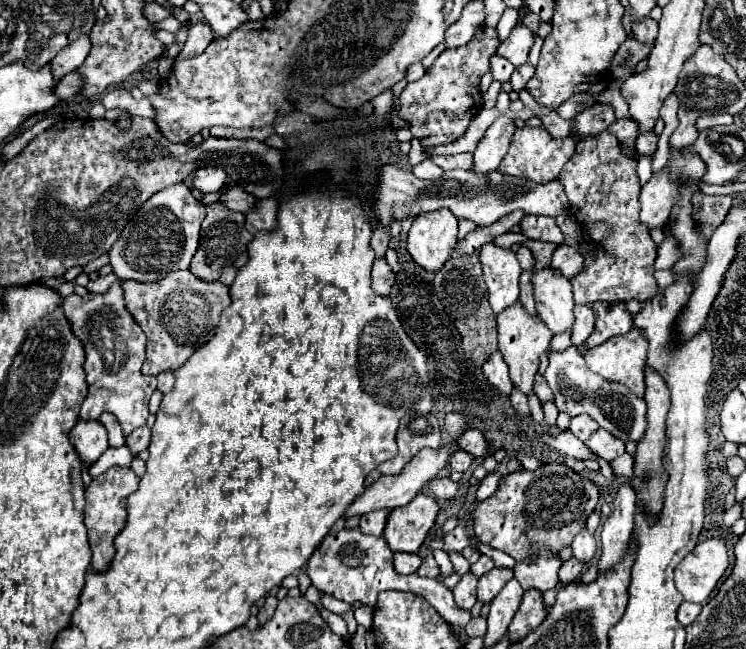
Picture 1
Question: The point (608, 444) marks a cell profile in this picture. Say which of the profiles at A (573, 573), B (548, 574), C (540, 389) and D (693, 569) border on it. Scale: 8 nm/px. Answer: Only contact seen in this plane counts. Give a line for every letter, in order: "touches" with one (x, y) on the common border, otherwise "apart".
A: apart
B: apart
C: apart
D: apart

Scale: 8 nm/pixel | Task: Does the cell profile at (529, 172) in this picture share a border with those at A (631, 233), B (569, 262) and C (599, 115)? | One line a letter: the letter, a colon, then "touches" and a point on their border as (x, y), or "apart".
A: touches (567, 161)
B: apart
C: touches (572, 136)

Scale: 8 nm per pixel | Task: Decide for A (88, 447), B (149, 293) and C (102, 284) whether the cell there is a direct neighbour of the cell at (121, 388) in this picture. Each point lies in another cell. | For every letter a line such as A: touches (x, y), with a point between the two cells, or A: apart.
A: touches (88, 419)
B: touches (142, 331)
C: touches (105, 291)

